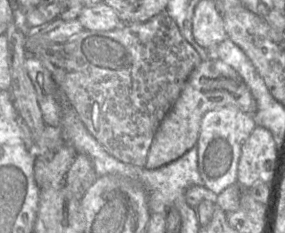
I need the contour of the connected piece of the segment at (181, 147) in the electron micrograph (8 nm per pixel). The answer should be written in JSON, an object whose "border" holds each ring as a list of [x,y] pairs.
{"border":[[[220,59],[202,61],[189,75],[181,93],[172,108],[161,121],[147,155],[146,169],[157,169],[180,158],[197,143],[200,122],[203,115],[210,111],[224,106],[234,106],[239,110],[253,115],[257,110],[257,103],[251,91],[241,76],[229,65]]]}

